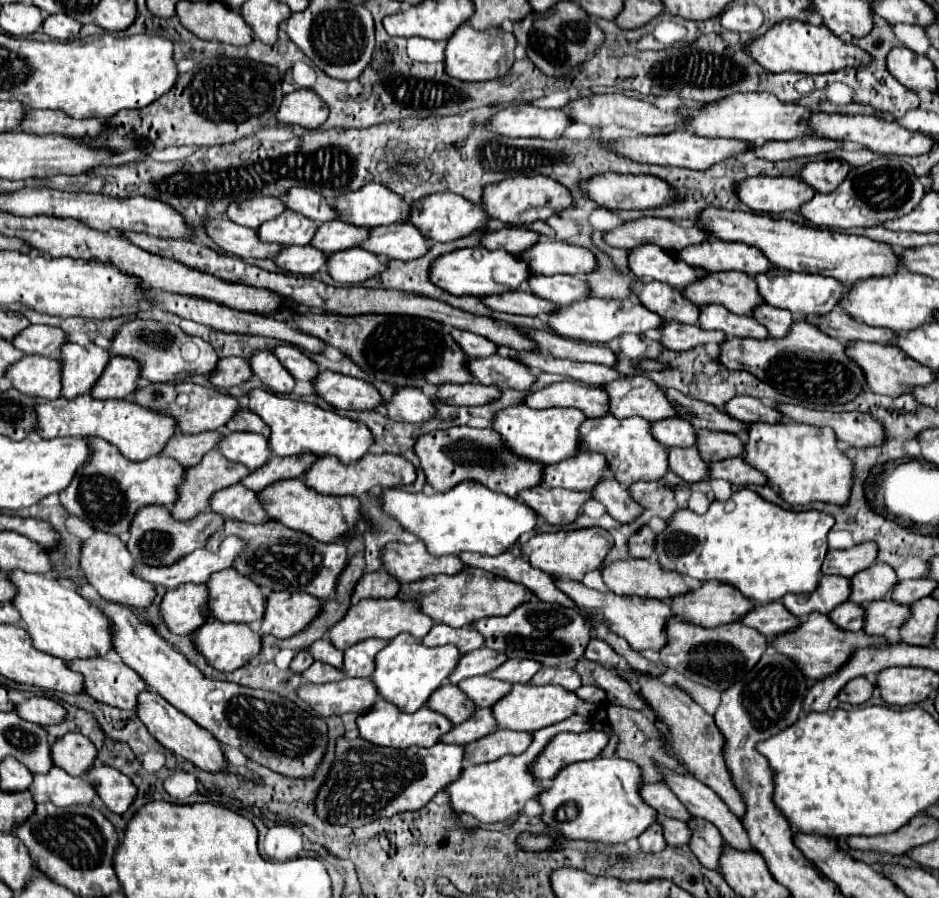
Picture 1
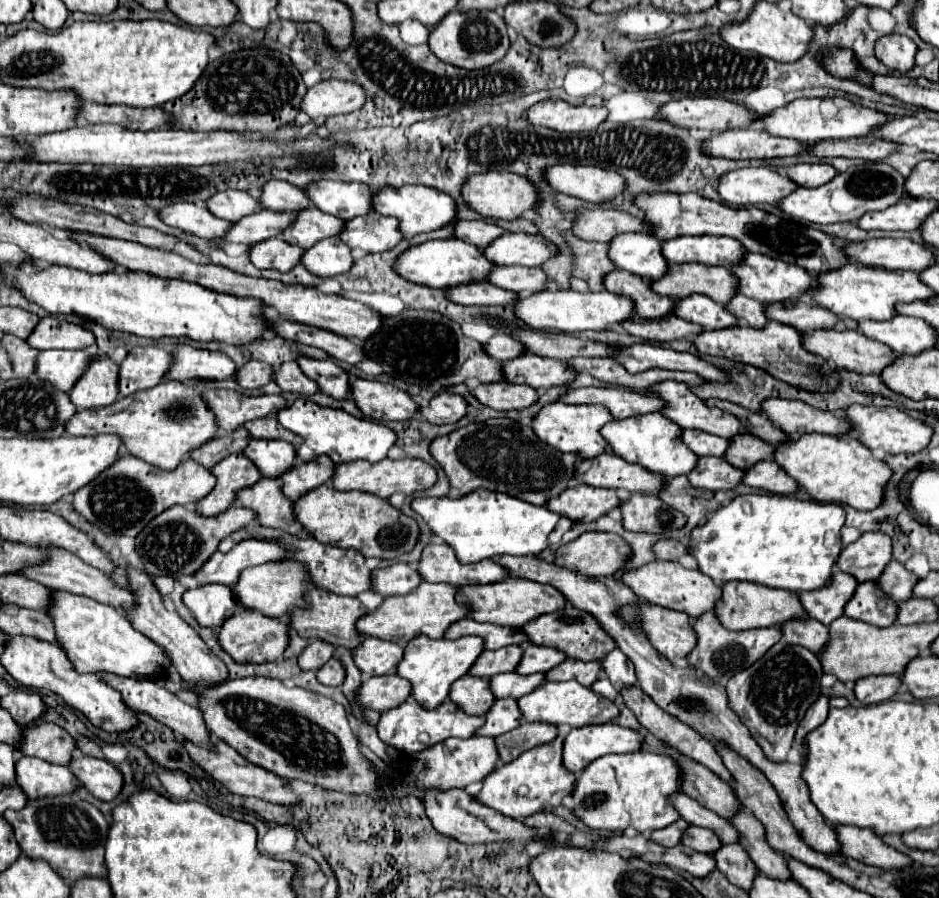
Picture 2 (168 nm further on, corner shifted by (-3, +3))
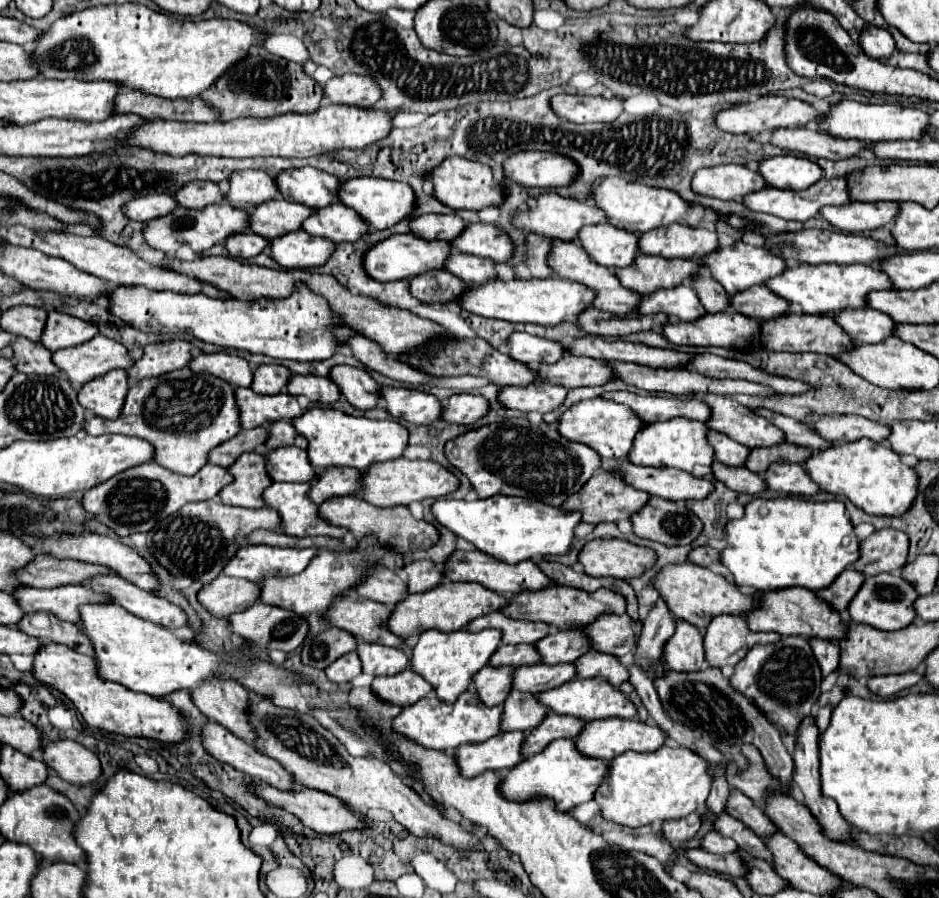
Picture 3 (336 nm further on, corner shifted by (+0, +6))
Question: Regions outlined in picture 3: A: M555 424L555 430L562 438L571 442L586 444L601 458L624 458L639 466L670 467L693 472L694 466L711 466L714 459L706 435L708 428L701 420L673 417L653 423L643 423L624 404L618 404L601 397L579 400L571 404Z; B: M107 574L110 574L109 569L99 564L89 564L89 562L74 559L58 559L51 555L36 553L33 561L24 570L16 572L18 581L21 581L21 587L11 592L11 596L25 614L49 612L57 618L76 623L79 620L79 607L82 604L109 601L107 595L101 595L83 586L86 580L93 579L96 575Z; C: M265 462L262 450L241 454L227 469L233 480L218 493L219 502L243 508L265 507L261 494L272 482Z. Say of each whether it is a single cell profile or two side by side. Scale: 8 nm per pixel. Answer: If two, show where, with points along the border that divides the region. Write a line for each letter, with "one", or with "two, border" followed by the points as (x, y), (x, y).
A: two, border (642, 422), (633, 437), (632, 446), (627, 456)
B: two, border (82, 583), (64, 583), (49, 588), (35, 587), (25, 583), (21, 585)
C: one

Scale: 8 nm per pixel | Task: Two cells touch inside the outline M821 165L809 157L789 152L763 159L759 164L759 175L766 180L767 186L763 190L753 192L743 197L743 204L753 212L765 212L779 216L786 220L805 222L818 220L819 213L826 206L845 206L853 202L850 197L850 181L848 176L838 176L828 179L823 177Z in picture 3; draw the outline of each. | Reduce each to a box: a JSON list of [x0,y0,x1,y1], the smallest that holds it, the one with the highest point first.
[[759,152,823,190],[743,176,853,222]]

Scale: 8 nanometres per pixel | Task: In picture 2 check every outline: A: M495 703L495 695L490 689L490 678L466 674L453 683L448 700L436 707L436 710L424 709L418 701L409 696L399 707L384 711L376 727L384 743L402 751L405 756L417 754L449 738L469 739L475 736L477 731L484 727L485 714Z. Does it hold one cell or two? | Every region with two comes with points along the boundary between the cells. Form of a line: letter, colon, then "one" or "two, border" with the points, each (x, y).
A: two, border (448, 700), (456, 702), (469, 714), (484, 715)

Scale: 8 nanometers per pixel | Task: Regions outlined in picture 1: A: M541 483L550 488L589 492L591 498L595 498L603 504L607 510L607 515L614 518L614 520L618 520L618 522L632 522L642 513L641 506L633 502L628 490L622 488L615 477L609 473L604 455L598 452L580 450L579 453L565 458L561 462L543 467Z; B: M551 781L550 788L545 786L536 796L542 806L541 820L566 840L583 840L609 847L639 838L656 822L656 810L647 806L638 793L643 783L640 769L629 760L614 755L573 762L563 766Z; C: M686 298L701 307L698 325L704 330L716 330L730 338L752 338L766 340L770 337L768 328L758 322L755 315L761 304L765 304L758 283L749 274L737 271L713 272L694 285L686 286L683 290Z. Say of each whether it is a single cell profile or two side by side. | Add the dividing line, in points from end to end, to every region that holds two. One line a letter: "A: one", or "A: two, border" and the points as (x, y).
A: two, border (609, 474), (604, 474), (589, 491)
B: one
C: two, border (701, 307), (709, 303), (718, 303), (736, 314), (752, 317)

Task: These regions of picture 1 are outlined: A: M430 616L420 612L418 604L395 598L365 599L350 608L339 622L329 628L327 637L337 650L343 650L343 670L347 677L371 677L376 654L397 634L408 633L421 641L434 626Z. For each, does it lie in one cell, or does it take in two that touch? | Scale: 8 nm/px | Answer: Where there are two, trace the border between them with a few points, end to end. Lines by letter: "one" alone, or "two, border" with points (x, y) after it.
A: two, border (386, 641), (378, 637), (368, 637), (357, 641), (343, 651)

